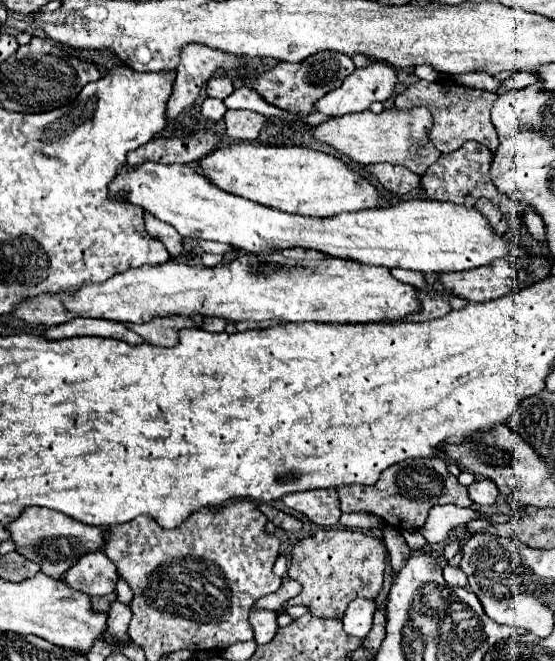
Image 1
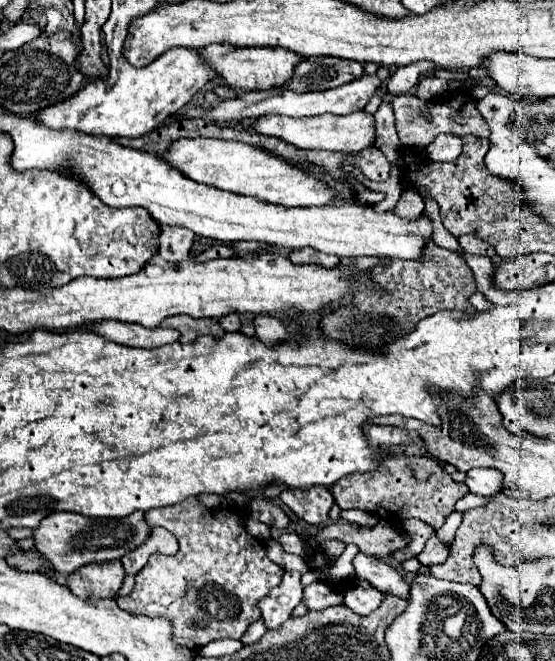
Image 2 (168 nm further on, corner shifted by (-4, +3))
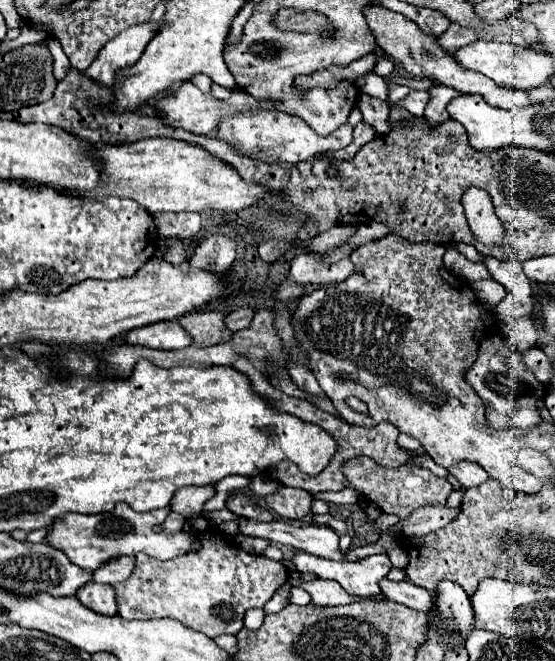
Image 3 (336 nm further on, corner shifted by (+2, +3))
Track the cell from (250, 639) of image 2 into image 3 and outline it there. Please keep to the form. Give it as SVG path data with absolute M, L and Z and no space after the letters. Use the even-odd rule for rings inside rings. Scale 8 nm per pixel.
M250 608L244 614L244 628L256 630L258 626L262 626L262 620L264 620L264 610L262 608Z

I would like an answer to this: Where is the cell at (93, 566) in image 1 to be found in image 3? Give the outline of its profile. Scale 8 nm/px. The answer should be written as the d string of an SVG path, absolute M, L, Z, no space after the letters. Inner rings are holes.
M88 582L88 586L82 586L76 592L76 598L90 610L102 614L102 616L116 616L116 594L110 584L98 584L98 582Z

